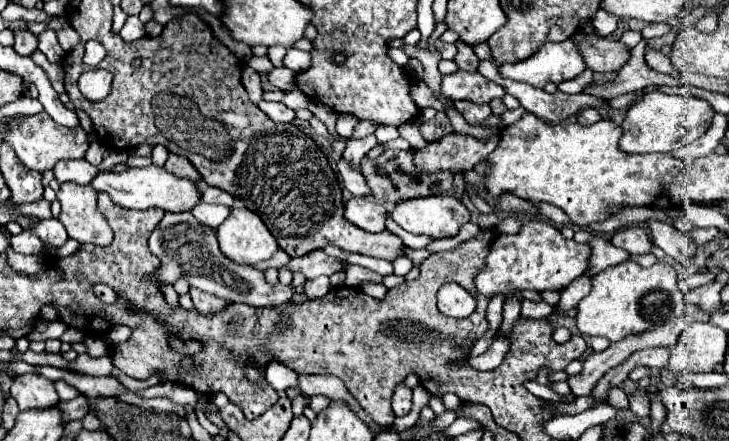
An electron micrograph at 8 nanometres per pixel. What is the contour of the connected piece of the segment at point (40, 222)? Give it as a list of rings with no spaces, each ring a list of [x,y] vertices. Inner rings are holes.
[[[19,215],[15,221],[17,221],[25,231],[33,231],[33,233],[43,241],[43,245],[47,245],[47,247],[59,249],[61,245],[67,243],[65,227],[63,227],[61,221],[55,219],[55,217],[51,217],[51,219],[33,219],[31,215]]]

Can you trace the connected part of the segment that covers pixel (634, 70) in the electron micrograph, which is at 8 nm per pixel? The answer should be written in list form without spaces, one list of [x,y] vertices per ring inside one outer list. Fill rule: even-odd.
[[[641,41],[637,47],[633,47],[633,55],[629,59],[629,63],[623,67],[623,71],[617,73],[617,79],[607,83],[607,85],[589,85],[585,89],[585,93],[591,95],[599,95],[603,99],[613,99],[617,95],[629,93],[629,91],[639,91],[643,87],[653,87],[653,85],[669,85],[669,87],[679,87],[683,81],[673,77],[673,75],[665,75],[659,71],[653,71],[645,59],[645,41]]]

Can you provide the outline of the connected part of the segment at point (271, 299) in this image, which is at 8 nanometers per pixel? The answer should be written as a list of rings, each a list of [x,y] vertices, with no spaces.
[[[165,213],[165,217],[159,221],[155,231],[149,237],[149,249],[153,255],[161,259],[159,269],[147,275],[147,279],[155,281],[159,289],[165,285],[173,285],[179,277],[187,277],[189,287],[201,289],[205,293],[213,293],[215,297],[221,297],[231,303],[249,303],[253,307],[269,307],[269,305],[283,305],[291,299],[293,287],[285,287],[281,283],[269,285],[263,277],[263,271],[257,271],[255,267],[245,267],[229,261],[217,245],[215,231],[207,225],[201,225],[193,213]]]

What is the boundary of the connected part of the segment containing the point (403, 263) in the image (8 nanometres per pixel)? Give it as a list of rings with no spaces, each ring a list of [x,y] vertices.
[[[398,257],[393,262],[394,274],[404,277],[412,268],[412,262],[407,257]]]

